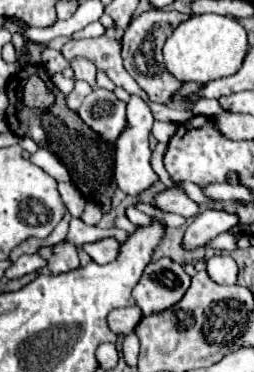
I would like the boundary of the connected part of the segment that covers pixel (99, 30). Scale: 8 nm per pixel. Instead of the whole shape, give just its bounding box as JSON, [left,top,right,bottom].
[73,22,105,38]

